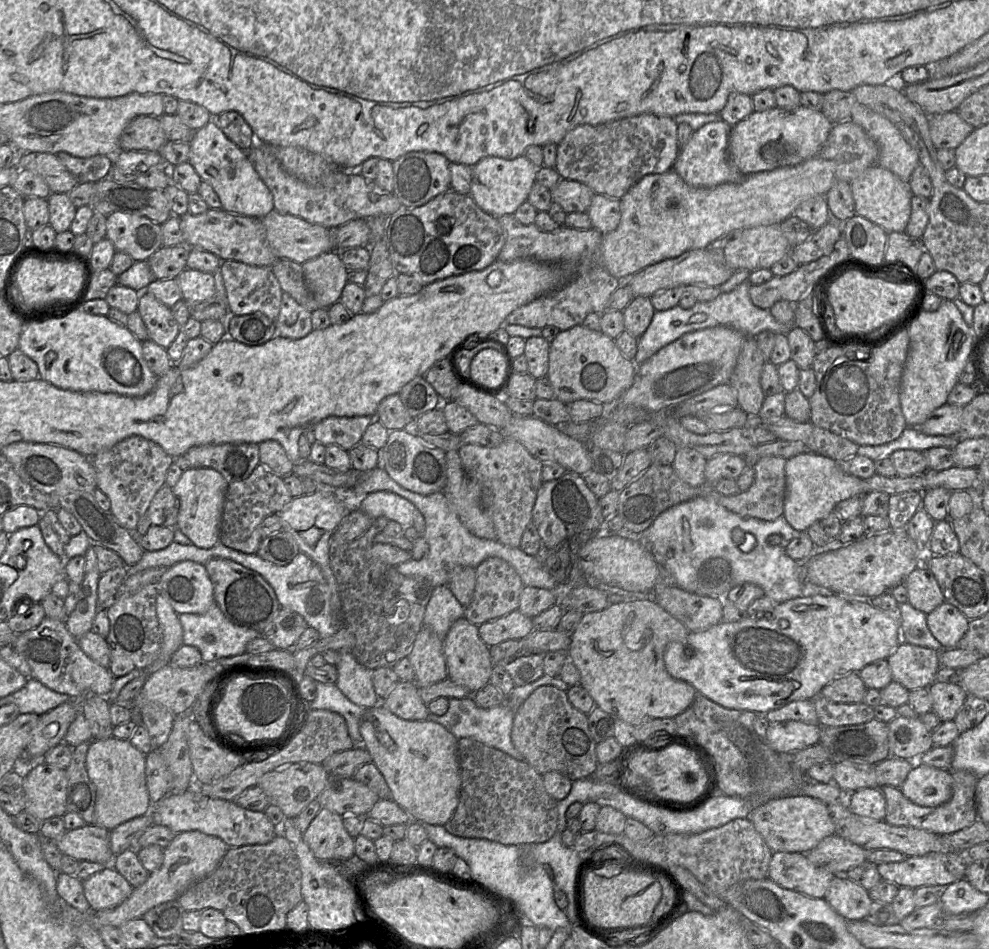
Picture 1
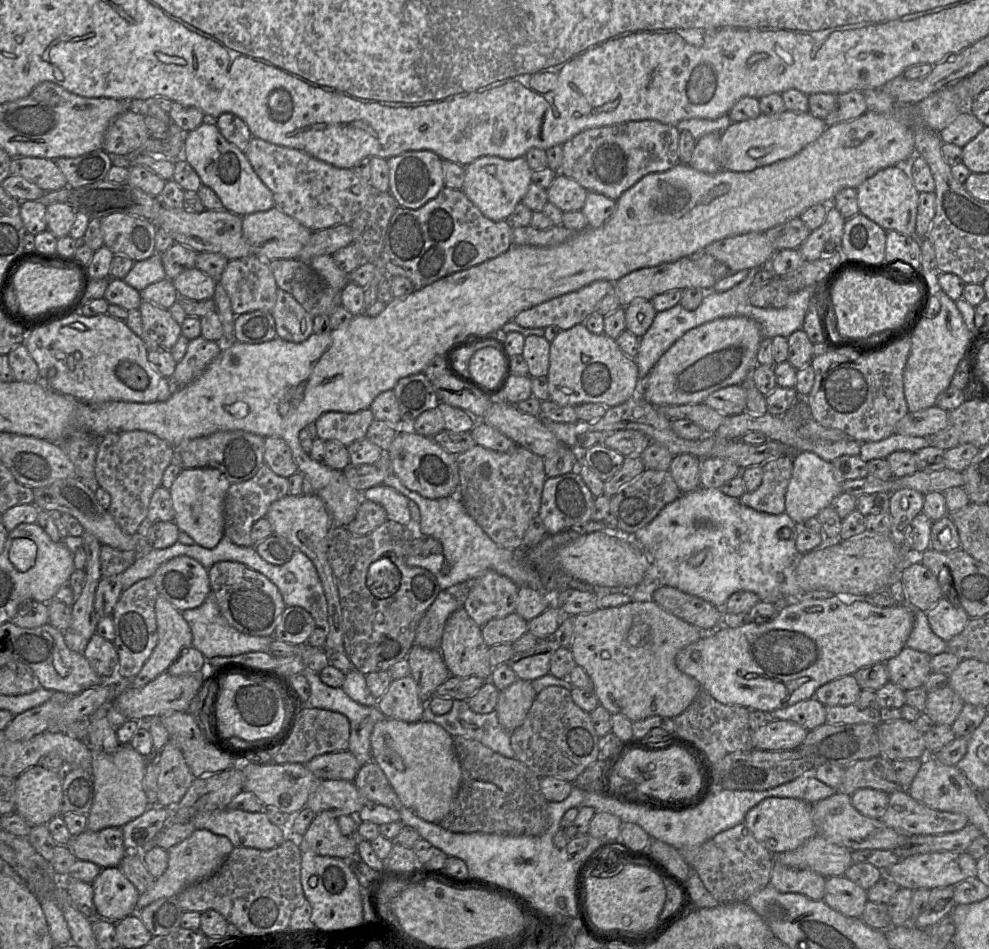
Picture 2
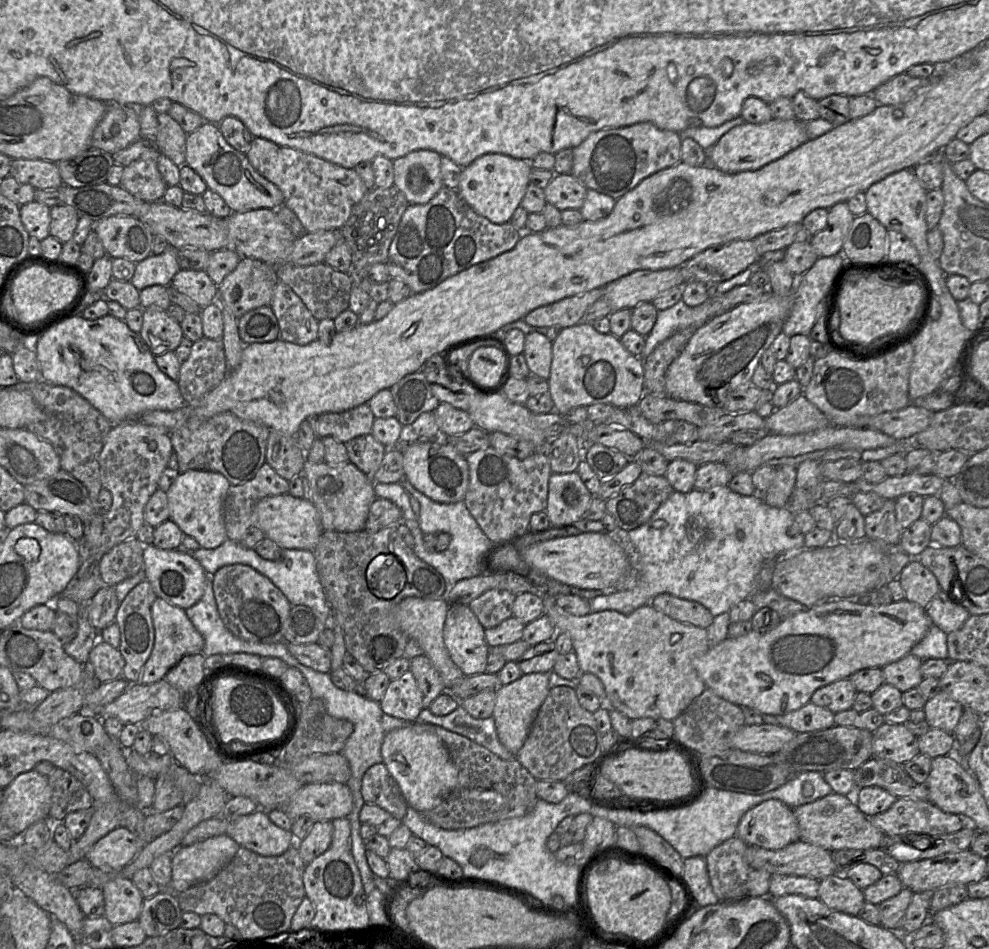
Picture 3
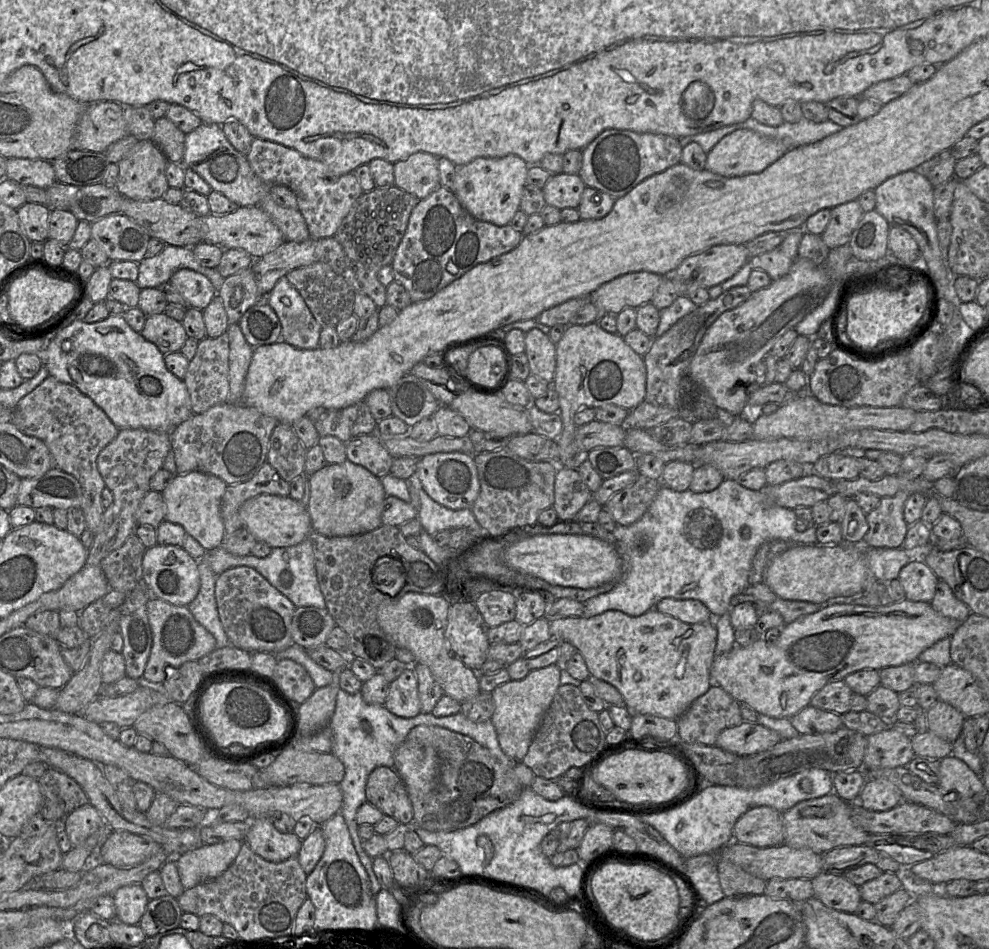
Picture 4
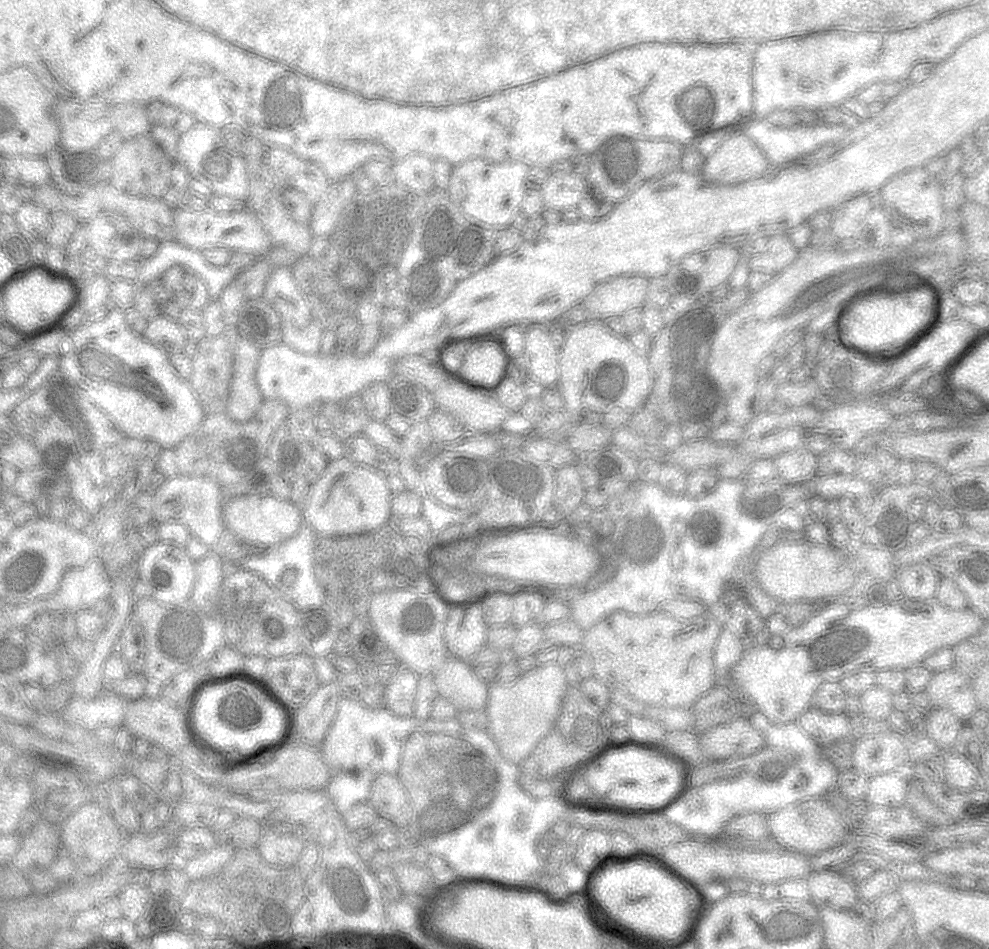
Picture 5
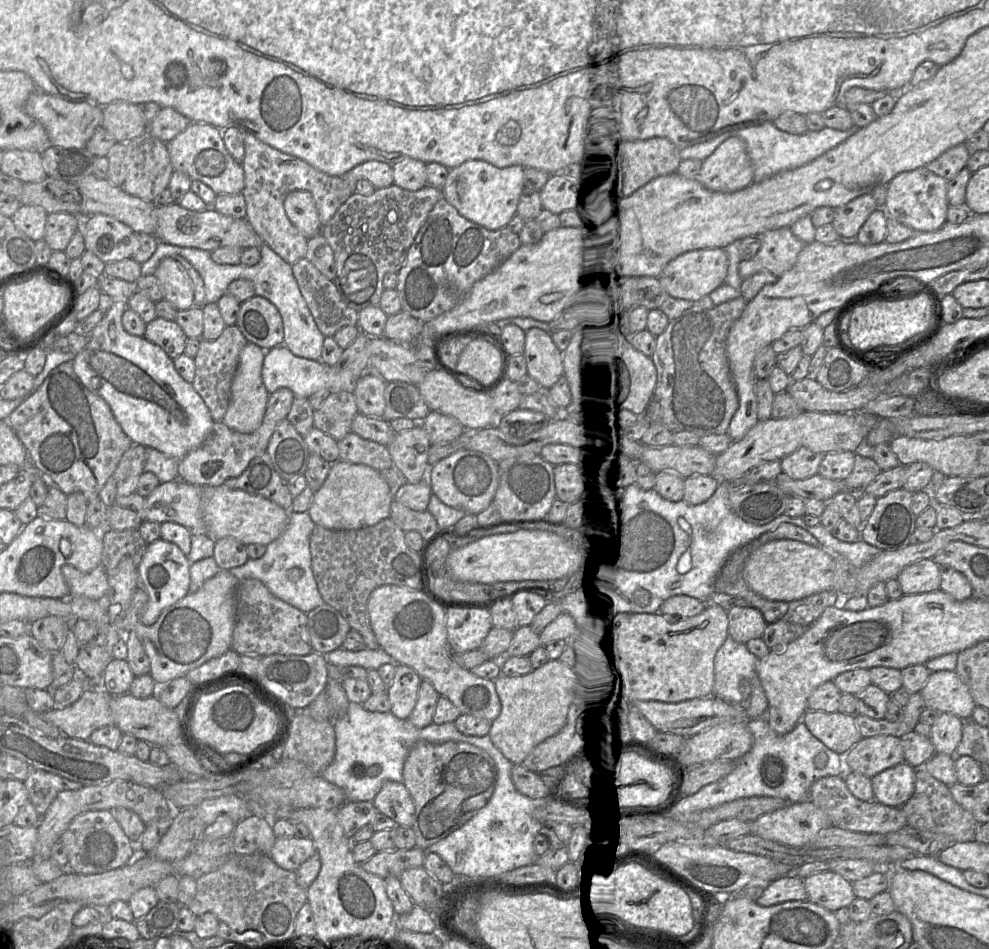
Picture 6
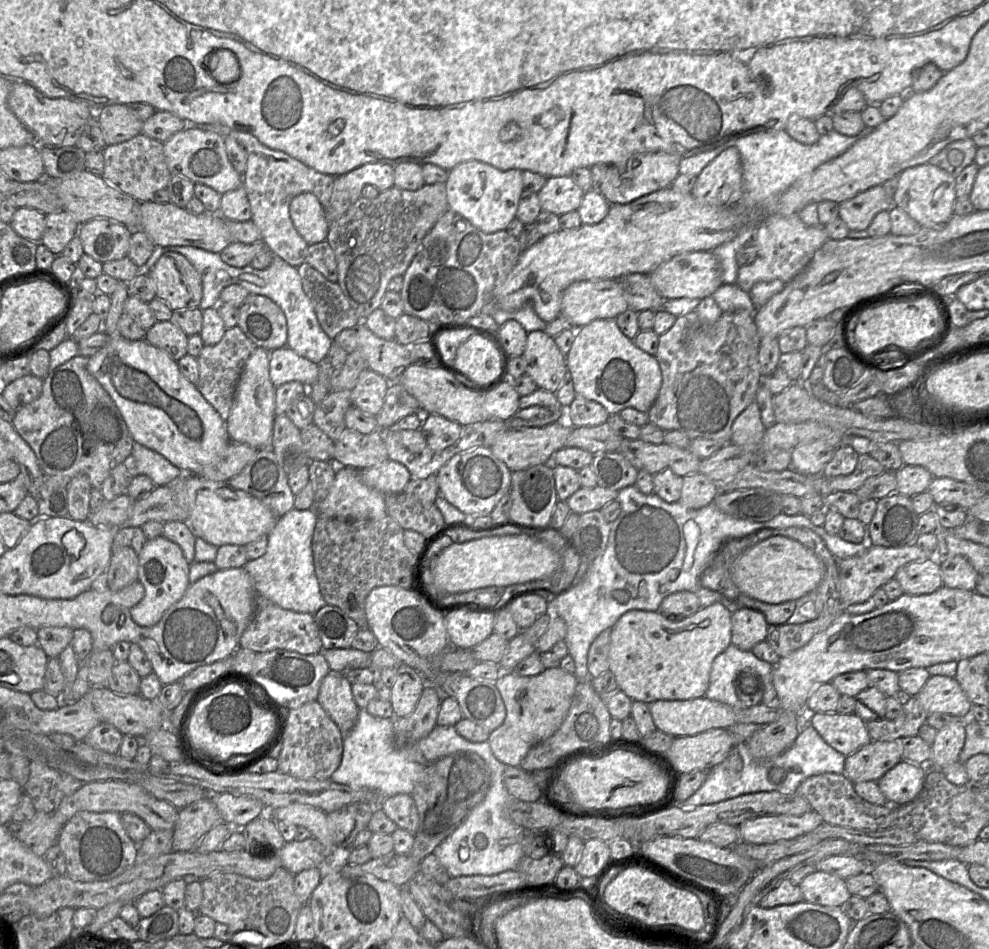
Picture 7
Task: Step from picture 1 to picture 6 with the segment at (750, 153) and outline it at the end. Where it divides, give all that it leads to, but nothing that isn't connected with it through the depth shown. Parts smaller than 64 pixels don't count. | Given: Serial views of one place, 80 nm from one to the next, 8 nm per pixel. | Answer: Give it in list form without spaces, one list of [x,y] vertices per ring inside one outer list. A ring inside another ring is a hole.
[[[727,138],[703,160],[698,181],[717,192],[735,192],[753,183],[753,165],[742,139]]]

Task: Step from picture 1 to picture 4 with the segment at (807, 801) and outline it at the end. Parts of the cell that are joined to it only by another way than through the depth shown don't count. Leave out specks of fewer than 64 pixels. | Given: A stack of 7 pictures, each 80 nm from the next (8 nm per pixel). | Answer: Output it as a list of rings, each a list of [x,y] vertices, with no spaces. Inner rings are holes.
[[[769,806],[749,809],[735,823],[733,840],[758,848],[784,843],[782,814]]]

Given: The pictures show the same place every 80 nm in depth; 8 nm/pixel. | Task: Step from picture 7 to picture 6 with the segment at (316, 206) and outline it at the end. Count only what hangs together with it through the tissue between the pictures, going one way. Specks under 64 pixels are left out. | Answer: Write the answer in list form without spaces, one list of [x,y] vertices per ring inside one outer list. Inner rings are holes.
[[[299,190],[290,192],[284,200],[284,209],[289,220],[306,238],[321,233],[323,226],[310,192]]]

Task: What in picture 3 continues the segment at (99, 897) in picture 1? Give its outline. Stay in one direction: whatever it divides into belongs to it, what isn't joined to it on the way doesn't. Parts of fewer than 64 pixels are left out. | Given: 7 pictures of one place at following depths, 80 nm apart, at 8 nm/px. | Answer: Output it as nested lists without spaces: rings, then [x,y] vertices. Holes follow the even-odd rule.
[[[117,875],[102,887],[104,917],[114,926],[138,920],[144,897],[129,877]]]

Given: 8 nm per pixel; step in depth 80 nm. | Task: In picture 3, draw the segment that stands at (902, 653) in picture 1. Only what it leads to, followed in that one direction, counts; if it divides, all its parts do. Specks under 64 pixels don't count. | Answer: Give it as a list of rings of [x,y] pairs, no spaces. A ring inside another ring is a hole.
[[[909,653],[901,659],[885,665],[882,668],[885,682],[893,685],[902,693],[917,688],[923,680],[922,663],[923,660]]]

